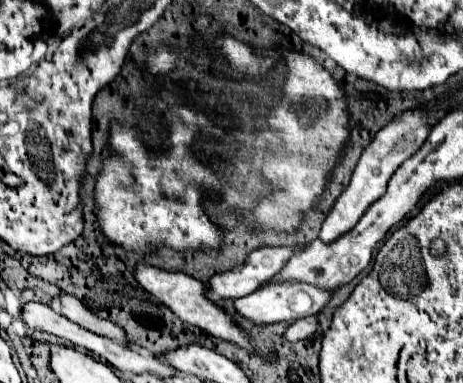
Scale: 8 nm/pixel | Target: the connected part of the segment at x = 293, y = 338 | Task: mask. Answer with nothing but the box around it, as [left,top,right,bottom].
[284,315,318,343]

